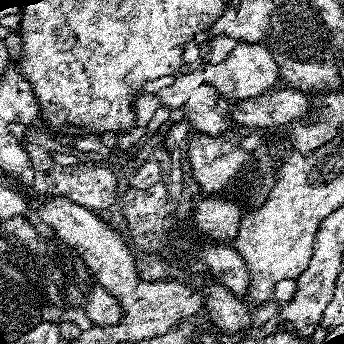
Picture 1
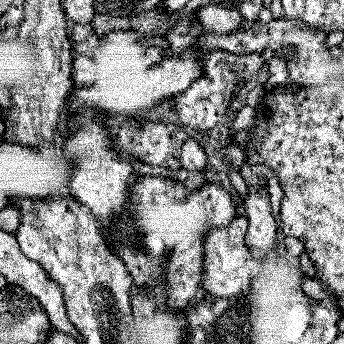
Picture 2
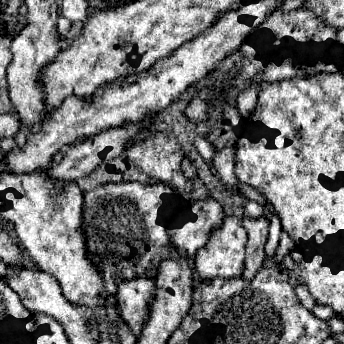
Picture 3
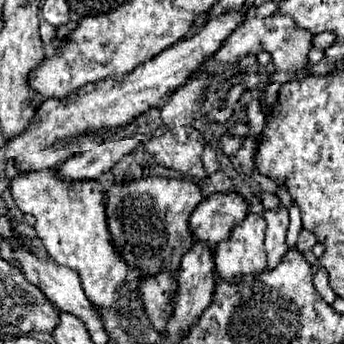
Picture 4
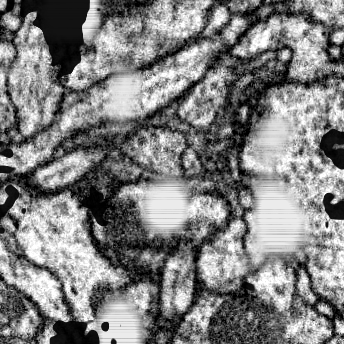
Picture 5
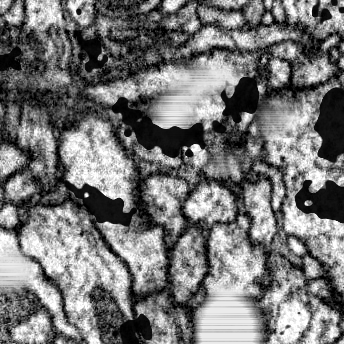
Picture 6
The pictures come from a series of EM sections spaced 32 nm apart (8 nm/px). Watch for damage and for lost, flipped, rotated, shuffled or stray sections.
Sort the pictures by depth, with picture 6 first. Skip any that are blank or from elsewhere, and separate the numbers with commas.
6, 2, 1, 5, 4, 3

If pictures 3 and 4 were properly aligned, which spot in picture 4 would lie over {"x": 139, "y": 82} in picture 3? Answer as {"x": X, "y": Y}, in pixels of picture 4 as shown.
{"x": 119, "y": 87}

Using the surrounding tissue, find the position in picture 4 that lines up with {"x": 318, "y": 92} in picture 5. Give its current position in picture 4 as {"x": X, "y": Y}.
{"x": 338, "y": 87}

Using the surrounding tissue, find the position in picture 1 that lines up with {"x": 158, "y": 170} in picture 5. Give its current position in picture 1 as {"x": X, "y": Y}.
{"x": 182, "y": 168}

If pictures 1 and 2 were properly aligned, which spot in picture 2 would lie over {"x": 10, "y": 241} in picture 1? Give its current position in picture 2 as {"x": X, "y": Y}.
{"x": 180, "y": 9}

